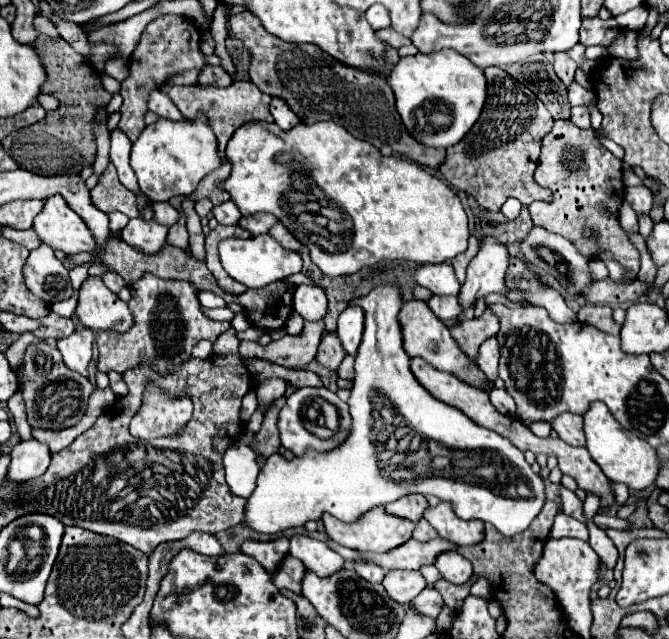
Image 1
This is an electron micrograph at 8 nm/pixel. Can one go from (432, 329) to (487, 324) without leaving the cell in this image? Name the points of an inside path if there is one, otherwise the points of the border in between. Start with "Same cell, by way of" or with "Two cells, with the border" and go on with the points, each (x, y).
Two cells, with the border (449, 328), (450, 335), (452, 336), (454, 343), (457, 343), (457, 346), (461, 349), (462, 355), (465, 355), (470, 361), (475, 362)

